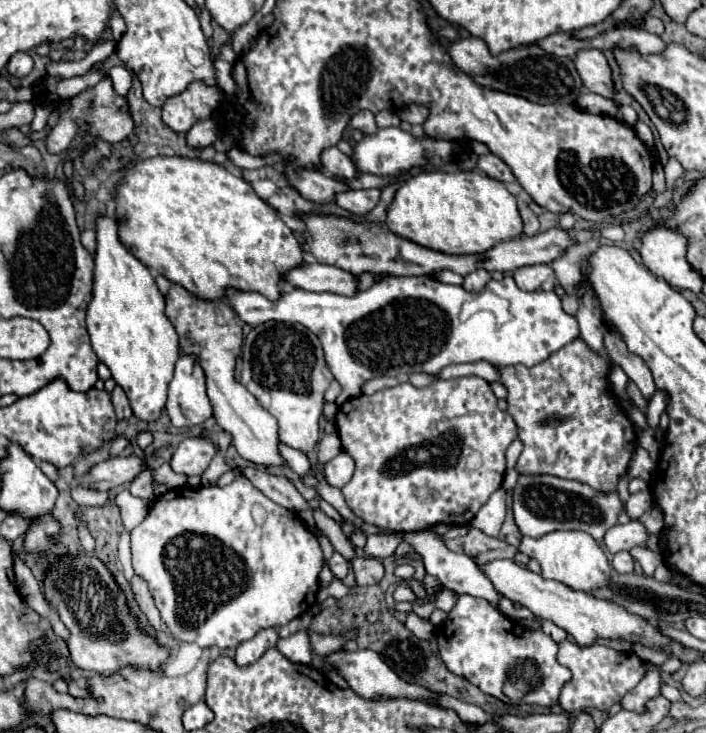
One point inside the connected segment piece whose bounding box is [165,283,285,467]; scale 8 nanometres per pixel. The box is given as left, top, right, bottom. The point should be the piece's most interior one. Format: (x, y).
(210, 330)

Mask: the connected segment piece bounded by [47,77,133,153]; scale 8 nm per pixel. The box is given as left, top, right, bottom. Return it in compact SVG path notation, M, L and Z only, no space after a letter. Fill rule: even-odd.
M103 79L101 83L97 83L95 87L79 93L77 97L71 99L71 107L61 115L59 119L59 125L49 133L47 137L47 149L51 153L61 153L69 147L71 139L77 135L77 133L87 133L91 131L95 137L99 139L105 139L109 143L117 143L117 141L123 141L131 131L133 131L133 121L127 113L127 105L125 105L125 99L119 97L115 91L113 91L113 83L111 79Z

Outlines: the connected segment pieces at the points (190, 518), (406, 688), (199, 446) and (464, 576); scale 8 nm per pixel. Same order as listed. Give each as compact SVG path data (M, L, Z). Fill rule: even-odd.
M237 475L235 481L231 485L219 487L219 485L209 485L209 487L197 487L197 489L171 489L165 495L157 497L157 501L153 503L149 515L143 519L143 523L139 523L133 531L131 531L131 553L133 553L133 569L135 575L139 575L147 585L149 591L155 599L155 605L161 613L163 623L167 625L169 633L183 643L197 643L199 647L211 647L217 645L219 649L227 649L227 647L237 647L239 643L255 637L261 629L267 627L283 627L289 621L293 621L295 617L299 617L301 613L305 613L307 609L311 609L311 605L315 603L315 591L319 591L319 573L323 569L323 553L319 547L317 537L301 523L299 515L295 511L289 511L281 505L277 505L275 501L271 501L269 497L265 497L247 477Z
M361 649L355 653L347 653L347 651L337 651L331 657L313 657L313 667L315 669L323 669L325 663L329 663L329 659L339 667L339 673L347 679L349 687L363 699L415 699L415 701L423 701L431 707L439 707L439 693L423 687L423 685L415 685L415 683L407 683L403 681L395 671L389 669L389 665L379 657L377 651L371 649Z
M203 431L197 437L187 437L179 443L177 451L171 457L171 469L175 473L183 473L187 477L191 475L203 475L203 471L209 467L211 459L217 455L217 445L213 445L207 439L207 433Z
M413 531L413 533L403 533L405 541L409 545L413 545L413 549L425 559L425 571L427 575L433 575L435 579L441 581L441 585L445 589L451 589L455 593L467 593L471 597L481 597L481 599L487 599L491 603L493 609L499 611L499 601L503 599L503 595L495 589L495 585L491 585L491 581L485 577L485 573L479 569L477 561L473 557L467 557L467 555L455 555L451 553L443 541L431 533L431 531Z

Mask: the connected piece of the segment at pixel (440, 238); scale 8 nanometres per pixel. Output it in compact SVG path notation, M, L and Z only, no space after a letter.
M419 171L395 193L387 225L395 235L447 255L485 253L501 241L523 235L523 219L515 197L501 181L487 175L481 177L477 171Z

